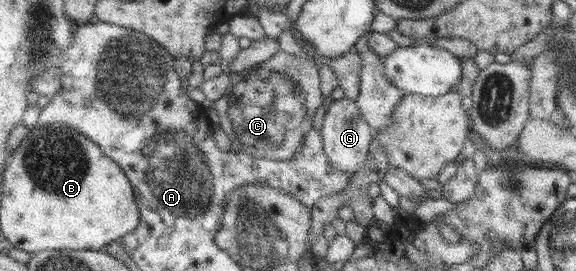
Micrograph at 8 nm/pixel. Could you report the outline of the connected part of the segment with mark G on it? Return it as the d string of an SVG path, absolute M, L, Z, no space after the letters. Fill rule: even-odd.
M346 96L343 99L333 100L328 108L322 126L325 146L332 161L337 165L337 170L347 172L351 178L367 164L369 153L372 152L372 142L375 139L374 128L363 116L357 101Z

